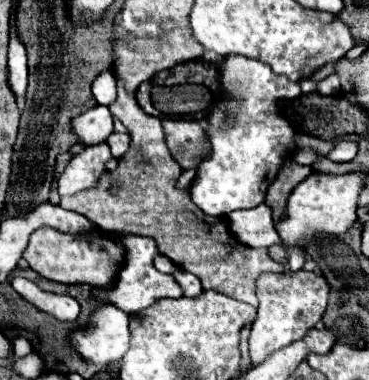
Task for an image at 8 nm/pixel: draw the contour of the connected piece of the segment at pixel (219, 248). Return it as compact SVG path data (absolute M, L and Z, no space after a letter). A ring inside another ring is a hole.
M118 77L118 97L112 105L108 105L108 109L112 111L112 117L118 119L130 135L130 149L128 153L124 153L118 161L118 169L116 171L108 171L104 173L104 177L100 179L100 183L90 189L90 191L82 191L78 195L72 197L62 197L60 207L80 213L86 219L94 221L96 227L104 229L104 231L112 231L112 233L132 233L132 235L142 235L142 237L152 237L158 245L158 253L170 257L174 261L174 265L178 269L190 271L194 273L200 281L202 281L202 289L214 289L218 293L224 293L232 299L240 299L244 303L250 305L258 305L258 297L256 297L256 279L262 273L282 273L286 271L284 265L278 265L276 261L272 261L268 257L266 249L250 249L246 245L242 245L238 239L234 239L234 235L228 229L228 221L224 217L208 217L204 215L196 205L192 205L190 201L190 193L188 189L176 189L176 179L180 177L180 165L174 163L174 159L170 157L170 151L166 149L166 141L164 141L164 131L162 131L162 123L158 117L146 115L140 105L136 103L134 93L128 93L124 89L124 81ZM112 181L118 181L118 193L112 195L110 193L110 185Z

